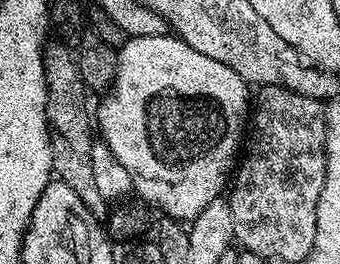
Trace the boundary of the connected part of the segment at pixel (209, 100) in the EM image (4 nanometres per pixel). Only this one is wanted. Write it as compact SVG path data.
M173 34L131 36L121 48L117 49L117 54L118 65L114 83L99 99L103 100L98 104L98 112L96 108L96 128L97 131L98 128L102 131L101 143L106 144L108 150L112 150L112 154L116 154L120 166L124 166L124 170L128 170L128 174L132 174L134 192L142 195L152 207L159 208L163 217L179 222L195 220L200 214L200 210L204 210L204 206L208 206L208 202L219 199L231 183L232 173L236 168L236 157L239 155L238 143L242 140L242 127L245 124L247 127L248 109L252 104L252 96L246 93L249 92L248 85L240 78L240 74L236 74L236 70L228 70L228 66L224 66L224 62L216 62L216 58L208 58L208 54L200 54L200 50L192 50L192 46L188 46Z

